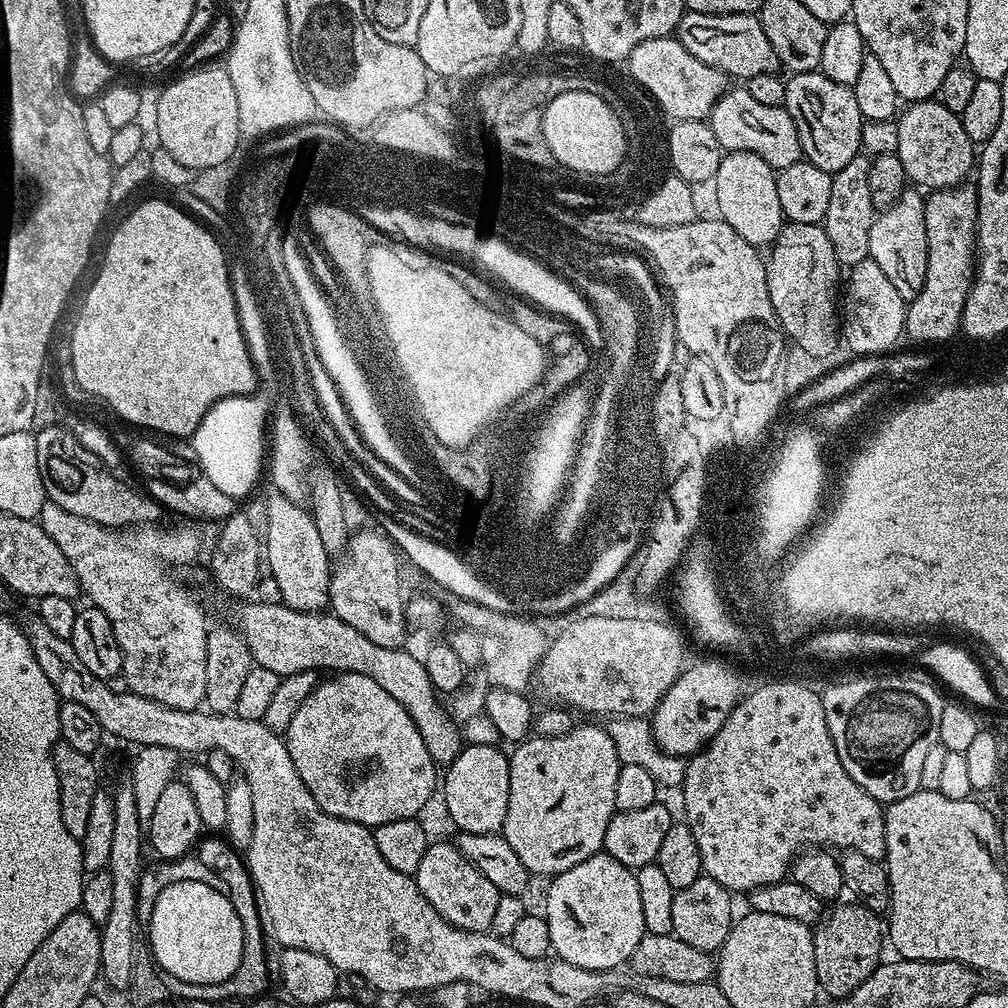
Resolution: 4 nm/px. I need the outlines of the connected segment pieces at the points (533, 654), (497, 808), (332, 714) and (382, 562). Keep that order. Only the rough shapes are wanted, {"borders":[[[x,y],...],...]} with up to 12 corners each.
{"borders":[[[457,599],[488,684],[523,693],[544,657],[535,619]],[[496,744],[461,747],[442,776],[460,832],[500,832],[510,766]],[[372,676],[321,679],[286,733],[326,814],[419,817],[438,766]],[[353,531],[331,611],[377,646],[405,643],[398,549]]]}

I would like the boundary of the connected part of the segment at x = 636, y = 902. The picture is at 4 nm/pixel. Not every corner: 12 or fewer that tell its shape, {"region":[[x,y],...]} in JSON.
{"region":[[606,854],[551,877],[552,952],[619,969],[646,935],[633,869]]}

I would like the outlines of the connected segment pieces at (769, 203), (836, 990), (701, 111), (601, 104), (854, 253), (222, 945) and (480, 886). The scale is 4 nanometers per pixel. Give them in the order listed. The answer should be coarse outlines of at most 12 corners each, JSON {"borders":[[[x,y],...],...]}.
{"borders":[[[724,152],[719,219],[771,245],[785,223],[776,172],[753,152]],[[837,903],[815,925],[816,983],[848,996],[882,962],[882,920]],[[675,35],[628,55],[669,121],[707,121],[726,77]],[[572,87],[544,105],[545,145],[562,166],[608,172],[628,141],[596,94]],[[870,160],[832,173],[822,227],[836,257],[869,257]],[[200,880],[158,894],[150,955],[184,983],[226,982],[242,912]],[[429,843],[414,879],[455,928],[491,929],[502,893],[456,849]]]}

